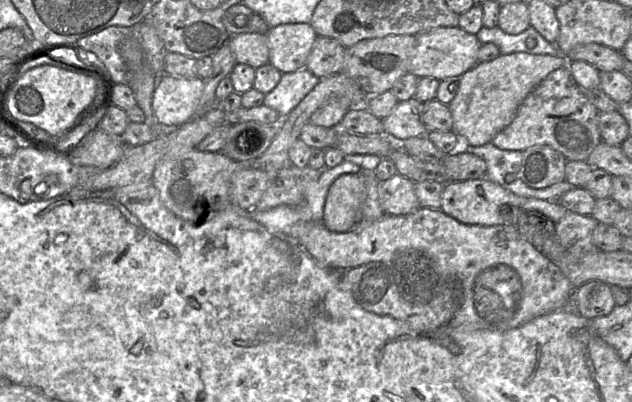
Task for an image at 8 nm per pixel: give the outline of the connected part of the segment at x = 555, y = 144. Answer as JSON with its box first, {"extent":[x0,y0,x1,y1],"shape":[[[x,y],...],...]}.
{"extent":[491,66,601,162],"shape":[[[568,66],[547,75],[521,102],[513,121],[491,140],[502,150],[526,149],[547,145],[560,152],[567,161],[587,162],[594,148],[601,143],[597,125],[599,111],[581,92]]]}

